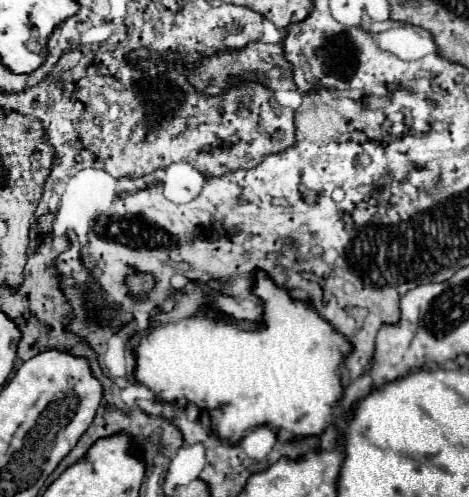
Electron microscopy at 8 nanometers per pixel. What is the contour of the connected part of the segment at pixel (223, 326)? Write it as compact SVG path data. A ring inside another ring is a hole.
M263 272L257 274L257 286L253 292L265 304L263 328L259 332L245 332L223 316L211 320L201 310L201 306L207 306L211 298L199 290L199 284L189 284L175 308L167 314L159 312L153 318L149 334L139 340L135 348L135 376L141 386L147 386L167 402L187 400L199 404L201 410L207 410L219 436L233 444L259 424L269 424L277 430L291 430L295 436L321 434L339 412L339 408L335 410L335 400L343 394L341 360L345 352L349 352L349 344L331 328L329 322L319 318L307 304L291 300L283 290L267 280Z

